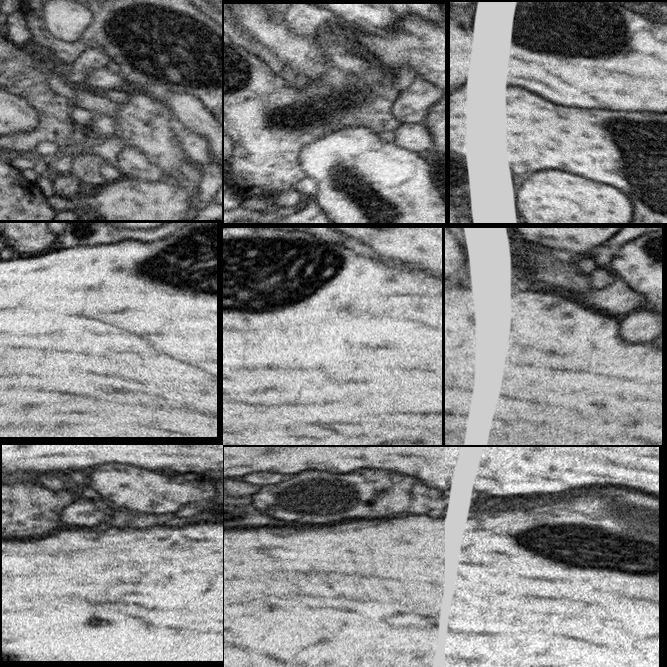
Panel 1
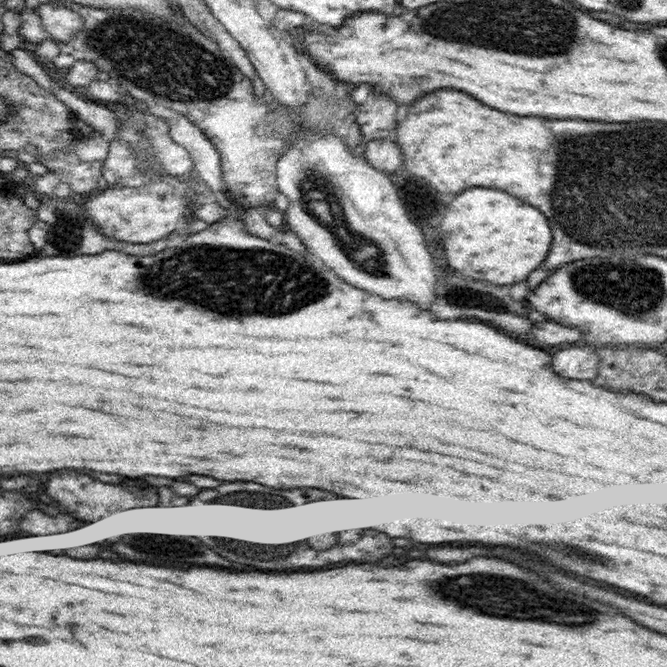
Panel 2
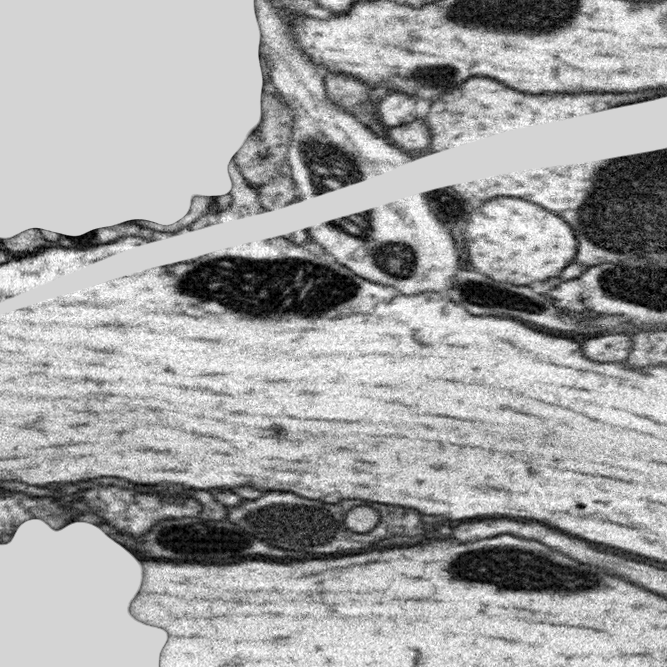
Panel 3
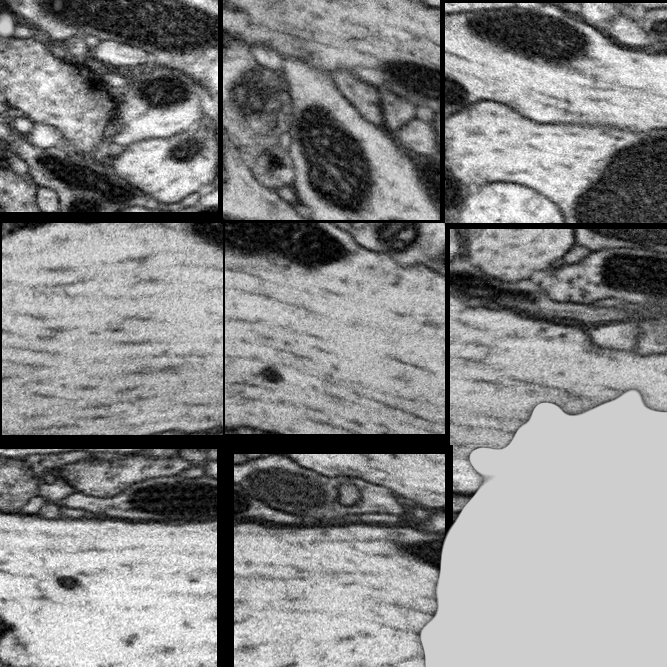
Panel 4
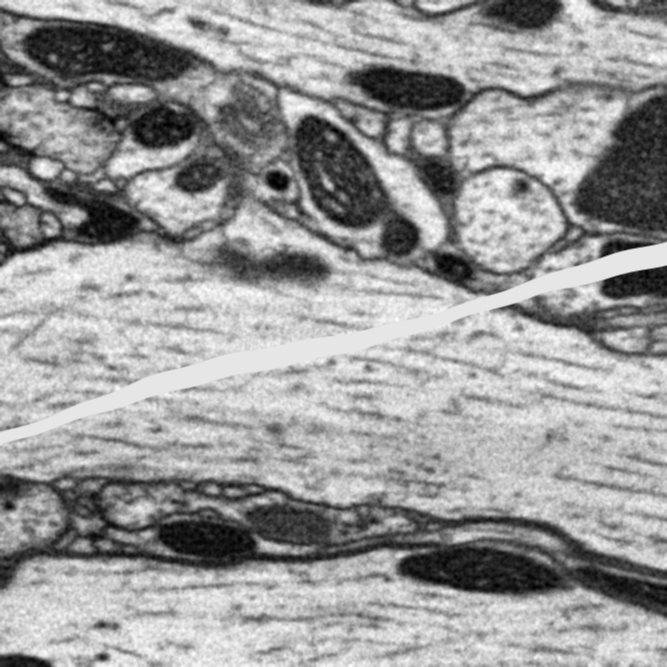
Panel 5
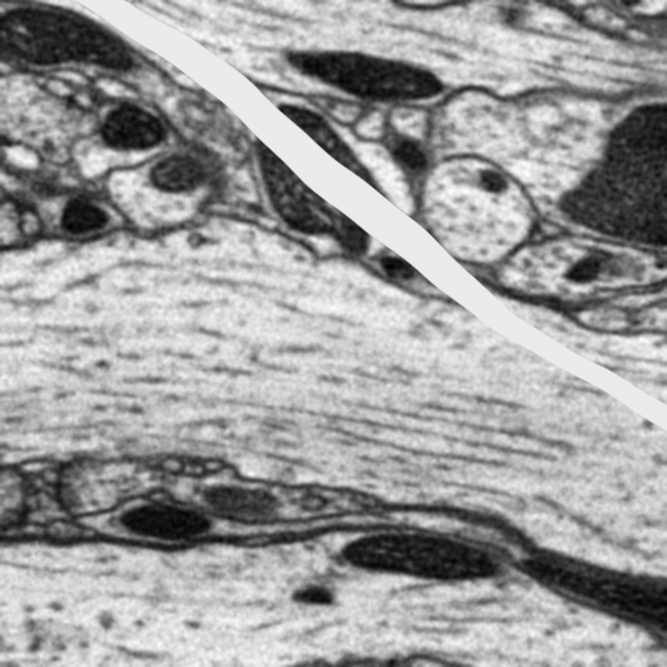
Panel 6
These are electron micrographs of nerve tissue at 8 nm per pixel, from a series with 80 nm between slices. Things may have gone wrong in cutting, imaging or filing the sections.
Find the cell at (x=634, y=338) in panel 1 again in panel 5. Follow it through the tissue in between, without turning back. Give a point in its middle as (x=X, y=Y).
(x=627, y=341)

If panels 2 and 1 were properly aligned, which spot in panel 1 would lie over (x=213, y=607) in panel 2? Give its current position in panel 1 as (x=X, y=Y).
(x=275, y=562)

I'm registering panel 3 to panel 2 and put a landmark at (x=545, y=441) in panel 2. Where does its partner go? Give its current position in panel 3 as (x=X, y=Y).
(x=568, y=427)

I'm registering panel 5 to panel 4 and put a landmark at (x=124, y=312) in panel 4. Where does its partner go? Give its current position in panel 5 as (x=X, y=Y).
(x=126, y=337)

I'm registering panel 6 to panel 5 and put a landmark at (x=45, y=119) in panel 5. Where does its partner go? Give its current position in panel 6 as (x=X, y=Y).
(x=20, y=105)

